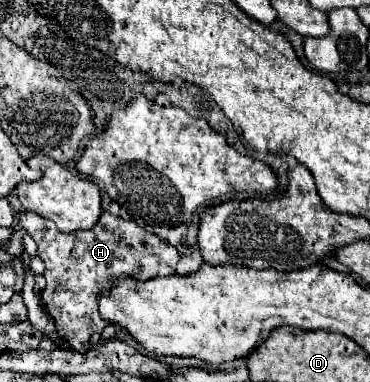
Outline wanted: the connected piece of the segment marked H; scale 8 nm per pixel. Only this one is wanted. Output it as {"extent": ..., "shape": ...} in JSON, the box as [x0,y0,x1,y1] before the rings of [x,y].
{"extent":[20,209,180,353],"shape":[[[124,209],[106,211],[104,217],[90,231],[74,231],[62,233],[50,219],[40,217],[32,211],[24,211],[20,215],[22,227],[38,245],[38,257],[44,261],[46,271],[46,287],[40,293],[46,311],[56,323],[58,335],[62,335],[72,349],[84,353],[88,351],[88,339],[94,333],[100,333],[104,327],[112,325],[102,321],[98,311],[100,295],[108,293],[108,289],[116,287],[116,281],[124,277],[132,277],[136,281],[148,281],[154,277],[174,275],[176,263],[180,259],[178,251],[160,241],[152,231],[142,229],[134,221],[126,221],[128,217]]]}

